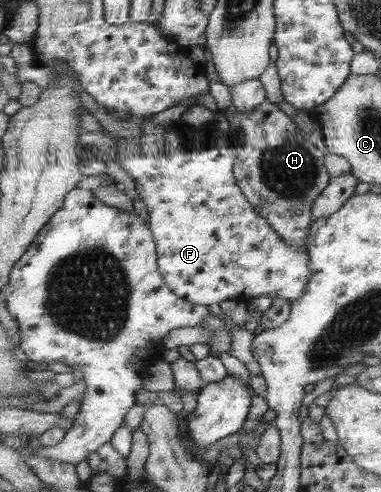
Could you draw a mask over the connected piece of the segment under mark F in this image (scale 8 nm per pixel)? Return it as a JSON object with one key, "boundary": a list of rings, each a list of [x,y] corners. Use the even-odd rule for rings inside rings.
{"boundary":[[[135,122],[135,125],[143,131],[143,136],[139,138],[120,138],[117,137],[119,145],[115,150],[116,162],[129,175],[132,176],[136,184],[136,192],[146,205],[149,226],[154,232],[156,240],[156,247],[158,248],[158,264],[160,272],[166,284],[175,292],[176,296],[185,298],[188,302],[195,305],[209,306],[211,304],[221,304],[225,300],[239,301],[248,303],[253,298],[259,296],[282,297],[289,302],[297,301],[306,294],[312,273],[311,273],[311,258],[307,246],[295,247],[287,243],[281,235],[271,227],[270,221],[263,217],[262,214],[255,208],[254,204],[245,196],[242,188],[239,186],[238,180],[235,176],[235,163],[239,152],[232,145],[227,145],[222,148],[215,148],[215,146],[207,147],[209,141],[207,140],[207,132],[200,131],[197,127],[192,127],[185,122],[180,122],[171,126],[158,125],[153,122]]]}

